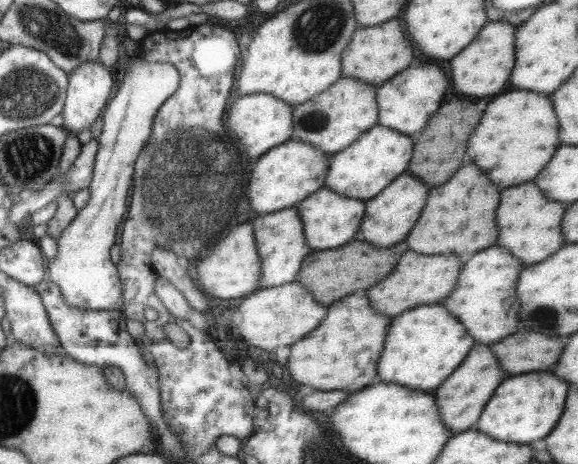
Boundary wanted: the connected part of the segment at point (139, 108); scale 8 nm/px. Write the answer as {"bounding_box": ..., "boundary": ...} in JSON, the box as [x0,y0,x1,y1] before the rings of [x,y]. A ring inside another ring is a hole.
{"bounding_box":[47,41,181,310],"boundary":[[[141,41],[134,42],[133,51],[122,58],[126,65],[125,76],[117,94],[105,107],[103,115],[103,129],[98,138],[99,146],[94,163],[94,176],[89,186],[90,197],[88,203],[77,213],[73,222],[61,233],[58,238],[58,251],[55,259],[48,263],[47,278],[59,286],[63,298],[69,306],[84,310],[119,310],[123,305],[123,283],[115,262],[111,261],[111,248],[117,240],[117,228],[127,218],[129,212],[129,198],[133,176],[135,175],[136,161],[147,144],[147,138],[153,130],[153,120],[157,110],[180,88],[181,75],[173,64],[163,62],[147,62],[142,54]]]}

